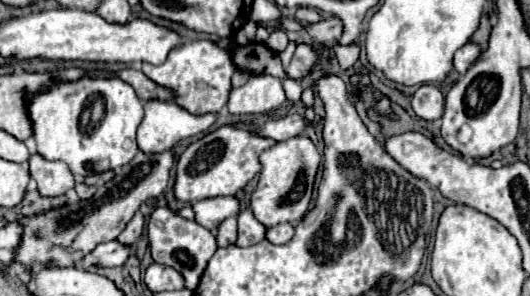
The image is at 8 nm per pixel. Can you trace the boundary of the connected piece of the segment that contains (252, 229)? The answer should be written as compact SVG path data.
M245 210L239 214L239 236L237 236L236 244L239 246L253 246L259 240L265 238L265 226L259 224L253 216L251 210Z

